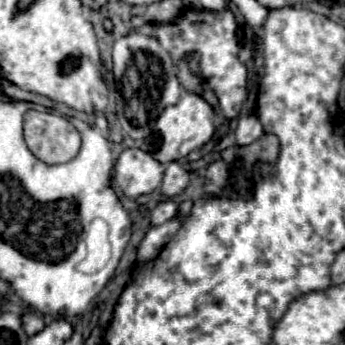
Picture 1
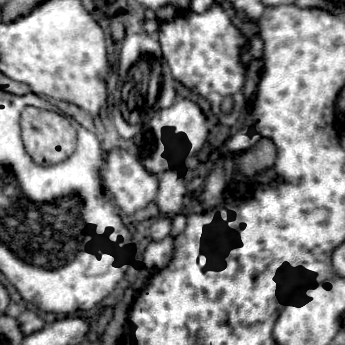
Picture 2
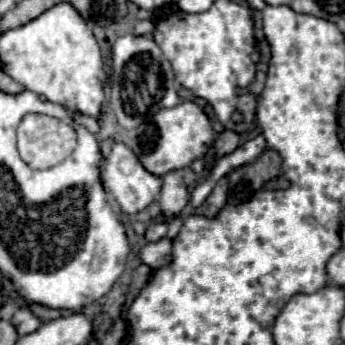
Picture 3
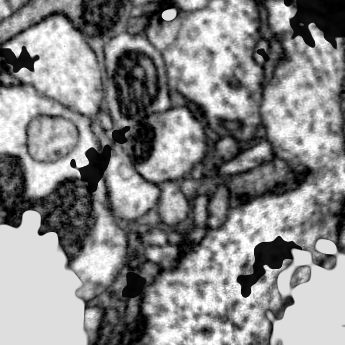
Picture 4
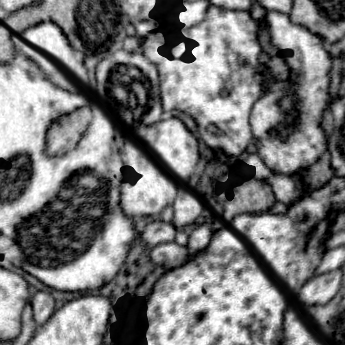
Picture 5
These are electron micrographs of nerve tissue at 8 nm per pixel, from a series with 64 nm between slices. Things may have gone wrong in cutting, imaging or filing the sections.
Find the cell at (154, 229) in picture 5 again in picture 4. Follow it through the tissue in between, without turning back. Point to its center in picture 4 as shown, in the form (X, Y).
(156, 237)

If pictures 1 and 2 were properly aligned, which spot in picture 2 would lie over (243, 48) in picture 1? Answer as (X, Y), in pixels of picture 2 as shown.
(237, 54)

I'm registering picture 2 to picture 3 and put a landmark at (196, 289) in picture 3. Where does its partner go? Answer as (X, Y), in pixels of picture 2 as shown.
(196, 297)

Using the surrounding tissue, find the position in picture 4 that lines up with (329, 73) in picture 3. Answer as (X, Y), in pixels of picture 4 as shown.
(333, 71)

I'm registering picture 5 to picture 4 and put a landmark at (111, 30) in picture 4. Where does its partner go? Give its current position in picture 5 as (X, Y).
(107, 43)

